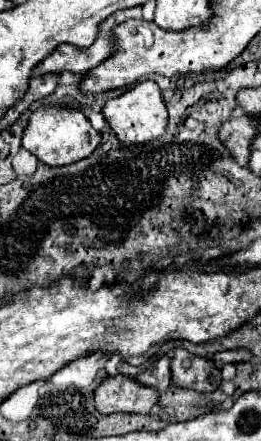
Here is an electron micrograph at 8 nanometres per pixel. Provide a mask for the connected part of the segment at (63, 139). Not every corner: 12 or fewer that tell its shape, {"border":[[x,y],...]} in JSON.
{"border":[[62,105],[36,109],[22,147],[52,167],[100,145],[86,115]]}

